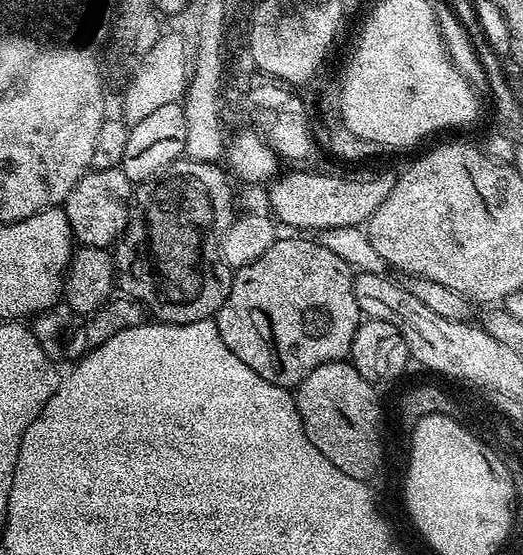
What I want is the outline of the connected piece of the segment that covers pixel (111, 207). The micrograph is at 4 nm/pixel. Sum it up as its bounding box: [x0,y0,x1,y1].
[62,166,134,249]

